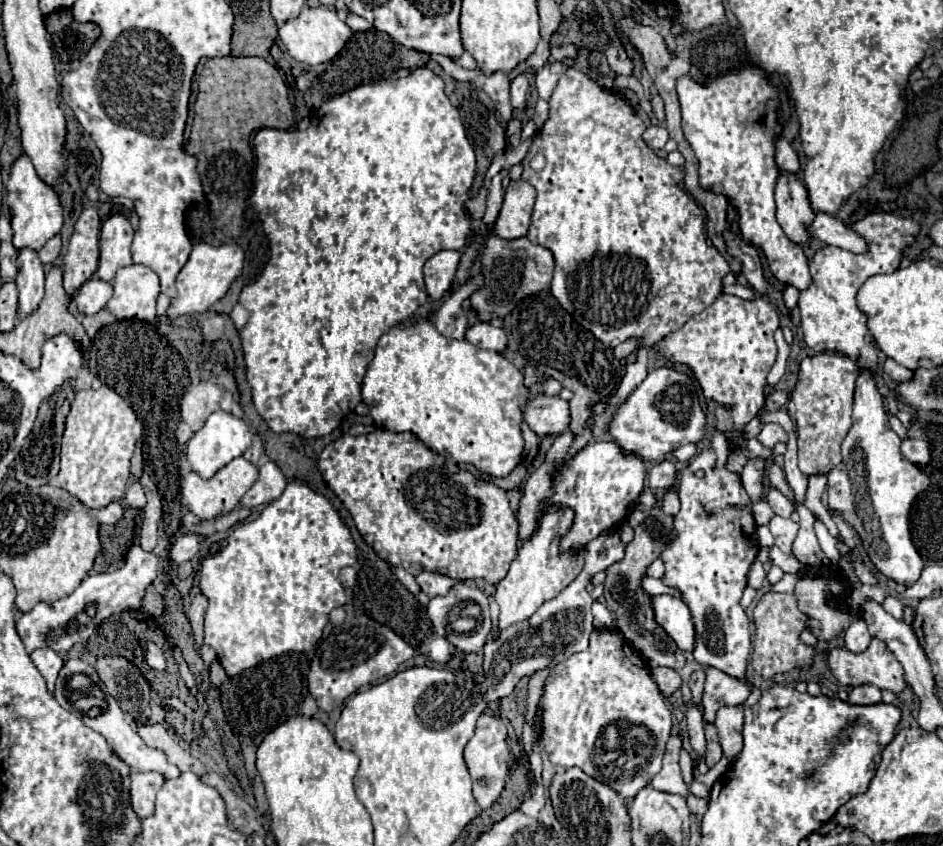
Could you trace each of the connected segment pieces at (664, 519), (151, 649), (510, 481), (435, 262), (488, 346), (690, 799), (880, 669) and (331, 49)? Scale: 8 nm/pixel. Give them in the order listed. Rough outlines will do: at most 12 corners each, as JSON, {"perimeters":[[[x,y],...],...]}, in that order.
{"perimeters":[[[662,508],[634,510],[626,556],[606,568],[604,604],[650,668],[684,668],[654,620],[646,568],[676,538]],[[146,642],[146,664],[158,672],[166,668],[164,652]],[[519,464],[507,477],[484,478],[505,491],[520,489],[527,470]],[[440,250],[424,264],[426,292],[440,300],[458,268],[458,250]],[[488,322],[468,326],[464,338],[484,350],[504,352],[504,328]],[[686,796],[690,812],[702,816],[708,808],[708,800]],[[878,638],[862,654],[832,648],[830,672],[842,686],[906,688],[900,662]],[[304,8],[280,28],[286,52],[330,62],[354,32],[332,8]]]}

